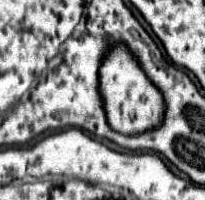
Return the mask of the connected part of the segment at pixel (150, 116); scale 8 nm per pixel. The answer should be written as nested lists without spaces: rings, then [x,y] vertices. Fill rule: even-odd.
[[[113,45],[113,49],[103,59],[99,79],[101,79],[101,93],[105,99],[105,113],[107,113],[109,125],[115,131],[129,133],[129,135],[143,133],[161,121],[161,115],[163,115],[161,93],[145,77],[137,59],[125,45]]]

